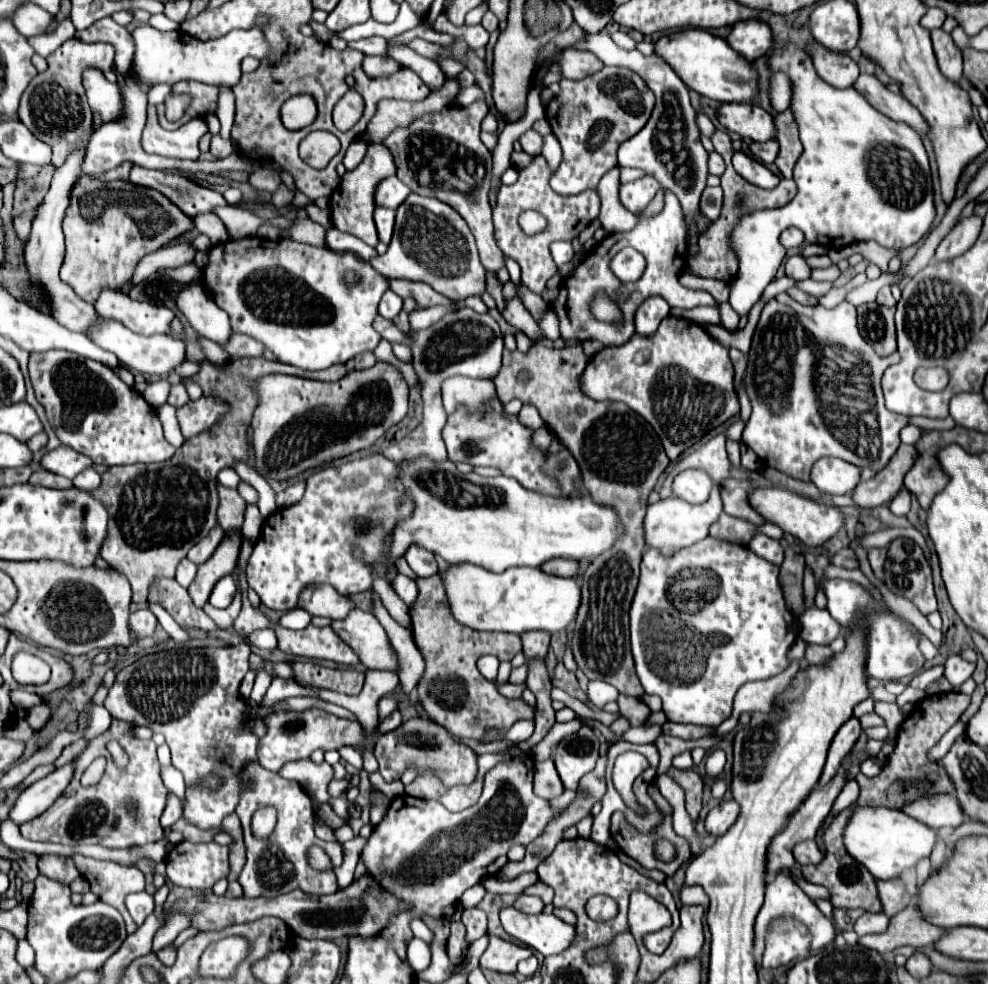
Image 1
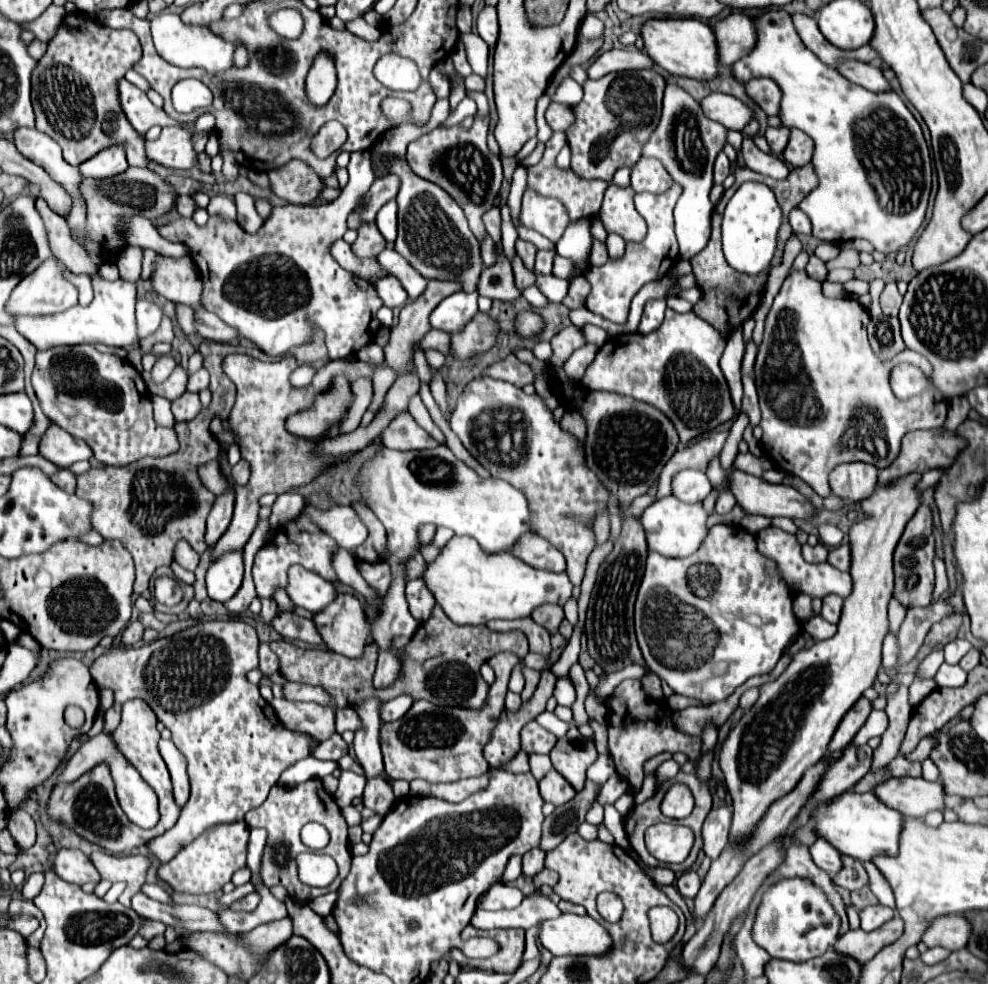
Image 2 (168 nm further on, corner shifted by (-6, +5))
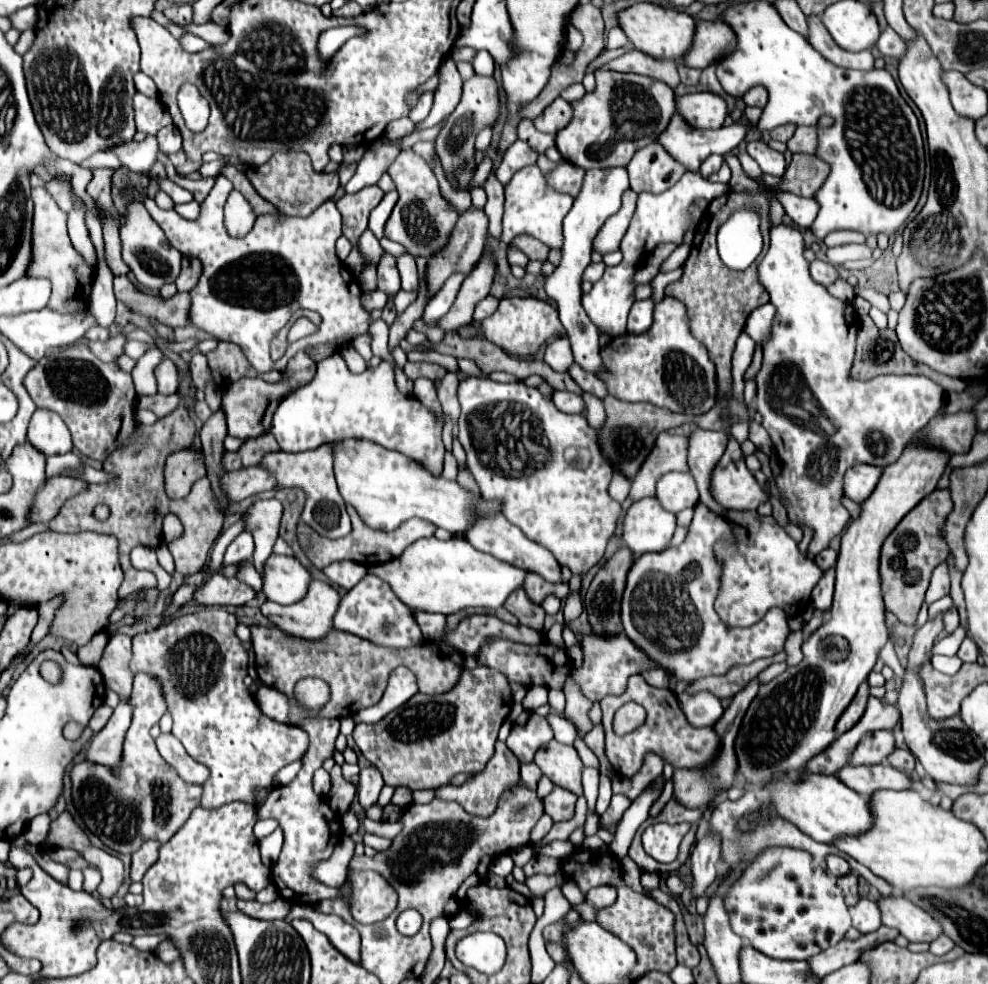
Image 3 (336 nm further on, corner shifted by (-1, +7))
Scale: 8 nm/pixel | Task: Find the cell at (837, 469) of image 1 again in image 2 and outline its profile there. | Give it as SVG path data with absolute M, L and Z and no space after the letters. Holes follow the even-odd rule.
M840 463L836 469L832 469L828 479L834 495L858 503L874 493L878 469L870 463Z

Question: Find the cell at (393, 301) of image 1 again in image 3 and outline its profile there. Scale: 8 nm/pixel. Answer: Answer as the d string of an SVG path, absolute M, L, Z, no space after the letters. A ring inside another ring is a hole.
M383 253L377 263L377 275L379 275L379 289L385 293L397 293L401 289L399 271L397 271L397 259L391 253Z

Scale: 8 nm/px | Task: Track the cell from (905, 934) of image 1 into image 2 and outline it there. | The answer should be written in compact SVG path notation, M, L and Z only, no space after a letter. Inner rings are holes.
M896 915L892 921L888 921L884 927L880 929L874 929L870 933L862 931L862 929L854 929L854 931L848 931L844 933L834 949L838 953L844 953L844 955L850 955L854 959L858 959L860 963L866 963L870 961L880 949L884 949L886 945L894 943L900 939L900 935L904 933L904 921Z

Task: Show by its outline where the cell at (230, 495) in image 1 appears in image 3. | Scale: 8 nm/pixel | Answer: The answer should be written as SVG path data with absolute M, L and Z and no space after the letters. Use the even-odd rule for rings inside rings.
M187 449L175 451L167 457L165 463L165 491L171 495L171 499L187 497L191 485L205 475L207 471L201 461L201 453Z

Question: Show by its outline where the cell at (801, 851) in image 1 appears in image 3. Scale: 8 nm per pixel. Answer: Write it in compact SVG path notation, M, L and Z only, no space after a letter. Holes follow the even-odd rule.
M829 855L829 857L827 857L827 867L829 867L829 871L831 871L835 877L843 877L843 875L847 875L847 873L851 871L849 863L847 863L843 857L839 857L839 855Z

